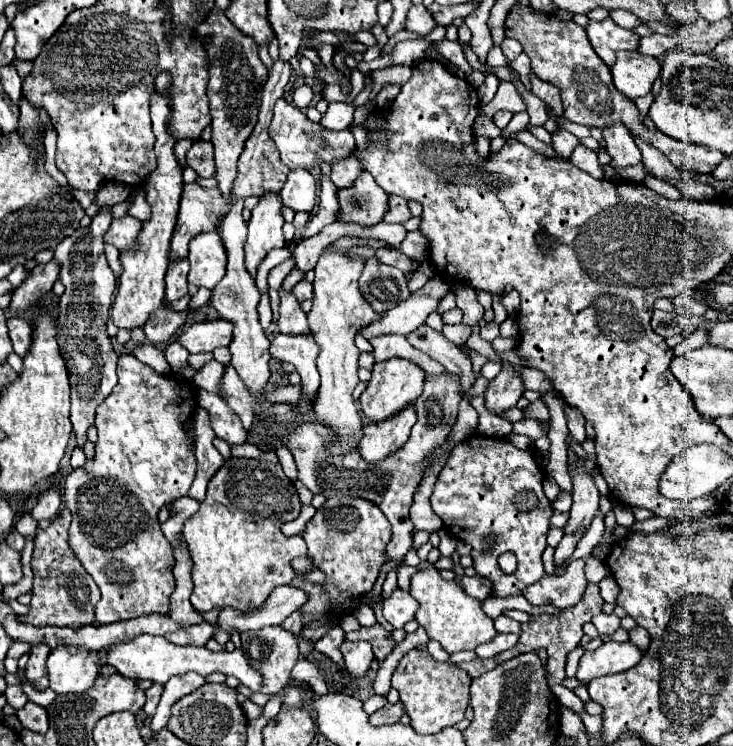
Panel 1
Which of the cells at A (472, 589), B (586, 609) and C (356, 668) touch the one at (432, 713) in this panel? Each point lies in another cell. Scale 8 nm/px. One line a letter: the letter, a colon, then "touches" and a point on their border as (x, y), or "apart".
A: apart
B: touches (464, 671)
C: apart

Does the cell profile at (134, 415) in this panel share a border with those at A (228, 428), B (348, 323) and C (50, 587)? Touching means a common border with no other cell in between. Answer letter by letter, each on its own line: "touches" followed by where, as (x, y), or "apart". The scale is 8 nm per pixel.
A: touches (196, 399)
B: apart
C: touches (80, 560)

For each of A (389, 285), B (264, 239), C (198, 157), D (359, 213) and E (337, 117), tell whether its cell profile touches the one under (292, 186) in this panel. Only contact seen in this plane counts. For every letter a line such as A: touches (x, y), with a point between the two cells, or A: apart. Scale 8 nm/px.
A: apart
B: touches (282, 199)
C: apart
D: apart
E: apart

